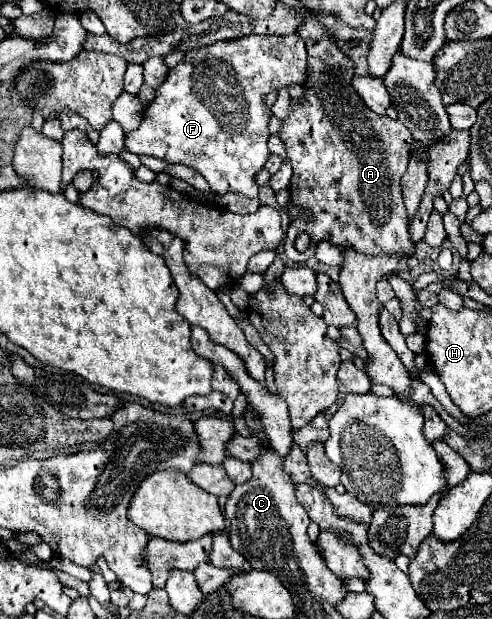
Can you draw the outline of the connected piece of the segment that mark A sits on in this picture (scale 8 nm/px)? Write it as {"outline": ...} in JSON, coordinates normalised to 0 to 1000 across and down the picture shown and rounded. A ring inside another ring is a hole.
{"outline":[[[622,27],[622,34],[606,47],[606,57],[622,66],[626,82],[626,131],[618,137],[622,163],[589,170],[589,186],[585,192],[573,195],[573,212],[565,218],[581,234],[585,257],[598,276],[589,292],[589,318],[626,347],[589,360],[577,389],[581,415],[602,425],[618,425],[622,418],[638,415],[650,389],[671,389],[740,412],[837,415],[846,399],[833,389],[829,347],[813,321],[813,289],[833,257],[829,254],[829,234],[837,231],[833,212],[809,192],[793,192],[785,186],[776,189],[756,186],[756,179],[748,179],[740,166],[732,166],[732,157],[724,153],[724,147],[715,147],[711,137],[720,124],[715,102],[707,102],[707,95],[699,95],[699,89],[683,82],[675,60],[667,60],[667,53],[654,47],[650,37]],[[614,373],[630,380],[630,402],[618,409],[598,402],[598,386]]]}

